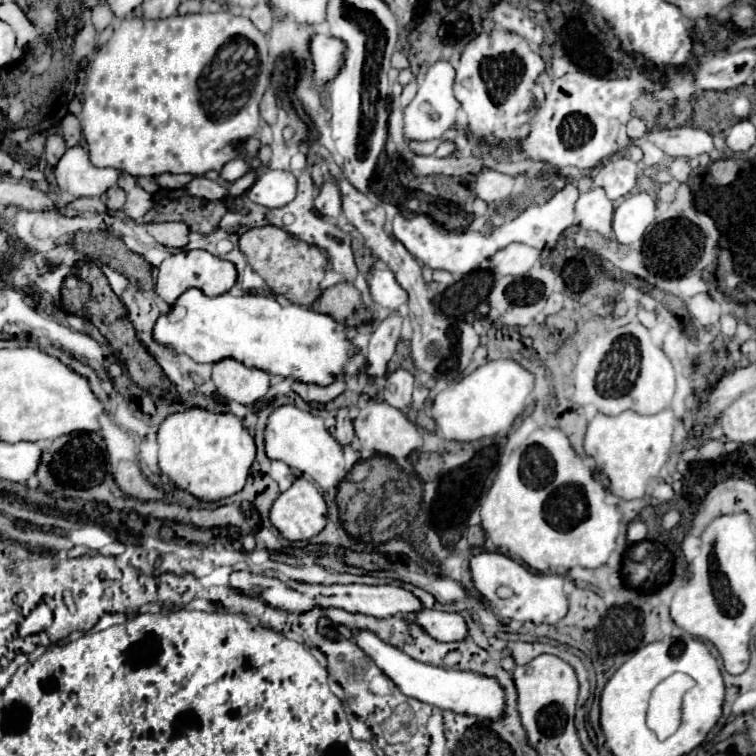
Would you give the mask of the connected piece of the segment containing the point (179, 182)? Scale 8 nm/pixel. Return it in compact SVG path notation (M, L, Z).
M161 174L157 178L157 184L163 188L185 188L191 180L191 174Z

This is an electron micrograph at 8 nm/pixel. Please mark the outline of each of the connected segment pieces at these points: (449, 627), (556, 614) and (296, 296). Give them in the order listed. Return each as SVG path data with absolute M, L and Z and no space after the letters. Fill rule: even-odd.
M423 608L423 612L417 612L413 618L417 624L423 624L427 634L439 642L457 642L467 638L467 624L461 614Z
M481 552L471 558L471 576L475 588L489 598L493 610L499 618L511 618L521 622L535 622L535 624L549 624L553 618L561 618L567 612L567 596L563 592L563 578L555 574L533 574L519 562L511 560L509 556L497 552ZM499 588L509 588L511 596L501 598L497 596ZM547 594L547 596L543 596Z
M263 226L263 228L247 230L239 238L239 248L247 256L247 262L253 266L253 270L259 276L263 276L263 280L269 284L273 292L301 306L309 306L321 296L319 282L325 276L325 268L329 260L327 260L327 254L319 246L307 244L299 240L297 236L291 236L283 228Z

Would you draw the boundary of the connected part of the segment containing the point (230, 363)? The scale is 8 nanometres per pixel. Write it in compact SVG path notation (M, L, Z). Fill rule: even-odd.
M221 360L213 364L213 382L219 396L253 406L265 400L271 388L271 374L237 360Z

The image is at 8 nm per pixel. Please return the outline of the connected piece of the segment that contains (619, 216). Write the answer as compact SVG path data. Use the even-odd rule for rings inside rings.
M639 192L621 202L613 214L613 234L621 244L643 240L647 226L655 220L655 200L647 192Z

